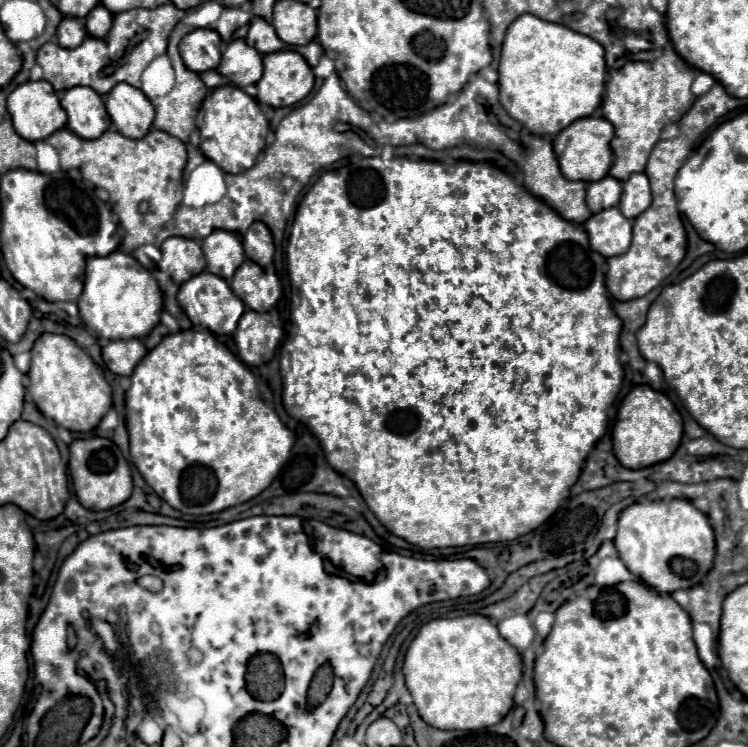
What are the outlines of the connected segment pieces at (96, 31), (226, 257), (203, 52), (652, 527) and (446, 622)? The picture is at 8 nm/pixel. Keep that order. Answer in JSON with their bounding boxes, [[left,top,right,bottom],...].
[[86,5,114,37],[202,231,244,281],[180,29,220,73],[614,499,716,593],[402,615,522,731]]

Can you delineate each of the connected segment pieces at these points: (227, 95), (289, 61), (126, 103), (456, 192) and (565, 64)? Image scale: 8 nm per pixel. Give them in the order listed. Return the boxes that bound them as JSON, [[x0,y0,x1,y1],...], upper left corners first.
[[200,85,268,173],[256,51,314,107],[104,83,154,139],[280,157,624,549],[498,13,606,137]]

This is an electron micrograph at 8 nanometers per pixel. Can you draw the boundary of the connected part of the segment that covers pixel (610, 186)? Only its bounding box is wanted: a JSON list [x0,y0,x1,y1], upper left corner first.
[586,175,622,213]

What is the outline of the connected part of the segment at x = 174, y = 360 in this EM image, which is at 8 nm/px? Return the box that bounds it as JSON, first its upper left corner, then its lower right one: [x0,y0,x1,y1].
[126,331,294,515]

